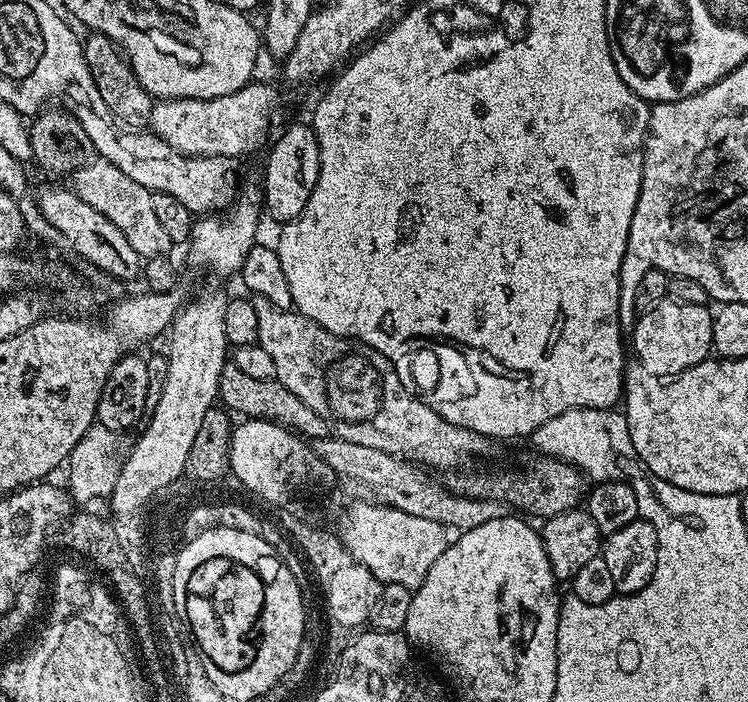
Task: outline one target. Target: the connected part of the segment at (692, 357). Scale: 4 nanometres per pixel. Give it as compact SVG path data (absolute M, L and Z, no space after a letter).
M667 299L656 308L643 313L639 317L632 336L630 332L630 348L636 351L635 359L650 374L661 378L675 378L680 373L690 370L696 364L709 359L712 346L712 308L708 304L680 304L677 300Z

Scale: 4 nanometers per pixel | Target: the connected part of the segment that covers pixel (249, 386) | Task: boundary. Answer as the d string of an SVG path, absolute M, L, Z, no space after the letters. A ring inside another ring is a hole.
M231 362L224 365L220 375L218 400L229 413L237 412L240 418L270 420L284 425L285 428L291 429L311 441L320 440L330 432L326 418L322 418L322 414L314 414L314 410L310 410L310 406L306 406L306 402L302 402L302 398L297 398L292 391L286 390L286 386L282 386L280 380L249 378L243 370L238 370L238 366L234 366Z

